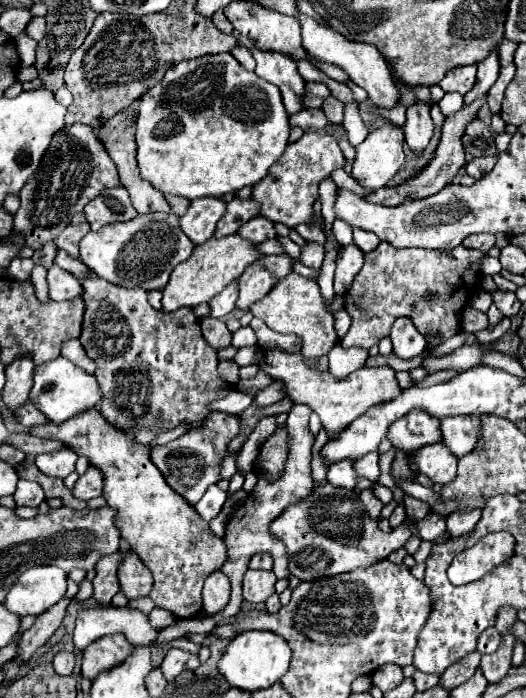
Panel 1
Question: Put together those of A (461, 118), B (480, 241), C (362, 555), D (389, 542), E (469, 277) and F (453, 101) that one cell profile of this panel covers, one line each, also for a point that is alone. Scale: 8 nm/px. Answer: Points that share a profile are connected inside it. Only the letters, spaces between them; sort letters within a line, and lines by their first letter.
A
B
C D
E
F

